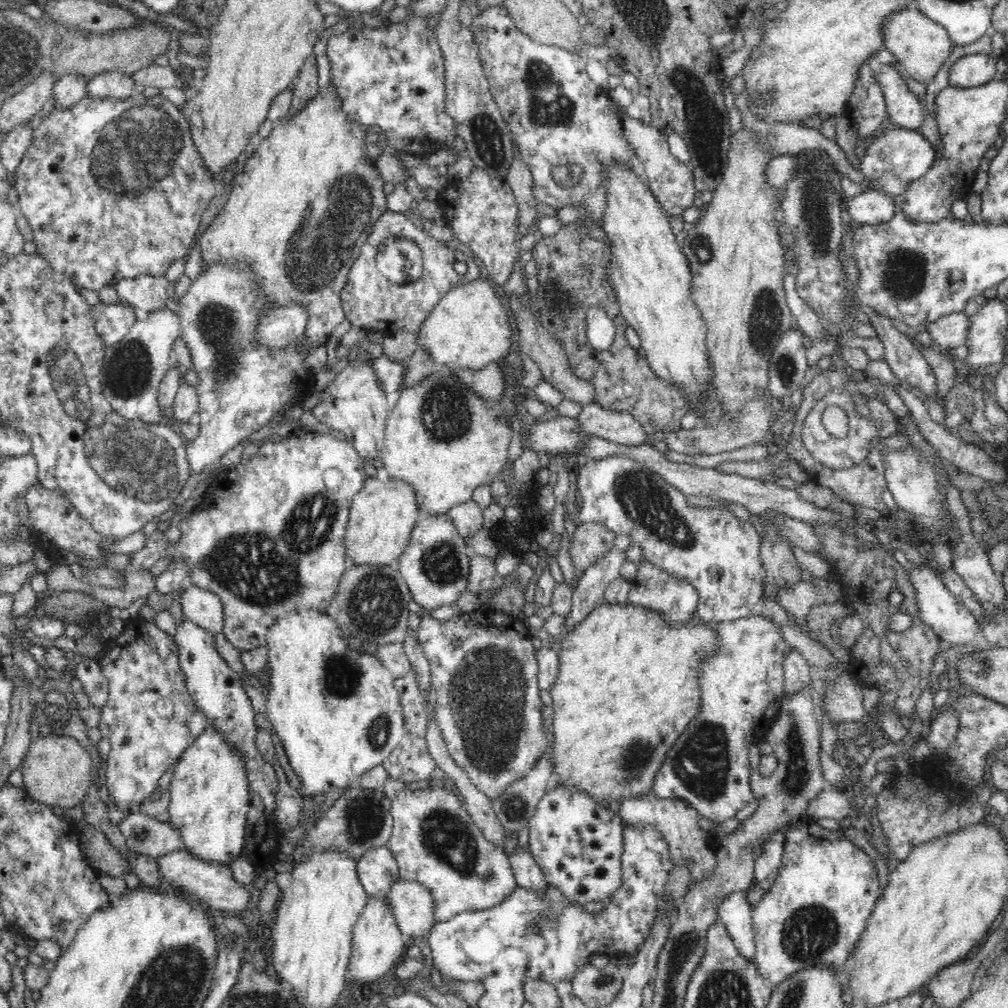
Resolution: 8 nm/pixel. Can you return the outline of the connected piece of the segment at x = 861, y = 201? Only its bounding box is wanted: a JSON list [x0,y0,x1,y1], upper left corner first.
[845,190,896,225]

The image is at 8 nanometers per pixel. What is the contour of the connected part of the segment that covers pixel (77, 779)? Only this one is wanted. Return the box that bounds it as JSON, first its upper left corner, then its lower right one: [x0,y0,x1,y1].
[19,734,92,809]

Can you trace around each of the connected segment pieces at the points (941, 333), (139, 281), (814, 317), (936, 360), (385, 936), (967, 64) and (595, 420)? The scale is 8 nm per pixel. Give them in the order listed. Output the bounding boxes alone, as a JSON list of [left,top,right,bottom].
[[926,311,970,348],[113,274,171,313],[784,273,831,342],[918,344,956,402],[348,893,407,982],[950,54,996,88],[576,402,648,446]]

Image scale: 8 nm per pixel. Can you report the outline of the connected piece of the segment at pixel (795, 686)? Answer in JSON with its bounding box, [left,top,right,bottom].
[783,649,812,696]

